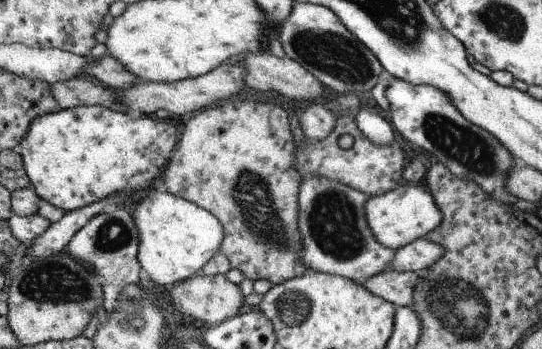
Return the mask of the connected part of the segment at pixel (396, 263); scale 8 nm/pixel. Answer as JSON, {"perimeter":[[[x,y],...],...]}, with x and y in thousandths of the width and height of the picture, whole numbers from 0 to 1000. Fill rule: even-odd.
{"perimeter":[[[775,682],[734,711],[718,771],[736,779],[786,777],[819,725],[821,713],[812,699],[801,699],[786,682]]]}

